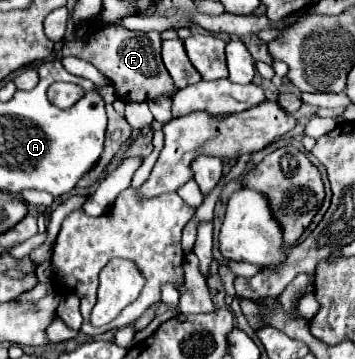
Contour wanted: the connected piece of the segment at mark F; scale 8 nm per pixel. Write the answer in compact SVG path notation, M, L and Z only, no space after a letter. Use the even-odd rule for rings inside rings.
M101 25L87 33L85 39L67 41L63 55L75 55L91 61L115 87L125 103L141 103L157 97L173 97L177 93L171 75L161 61L161 35L157 31L129 31L119 25Z

